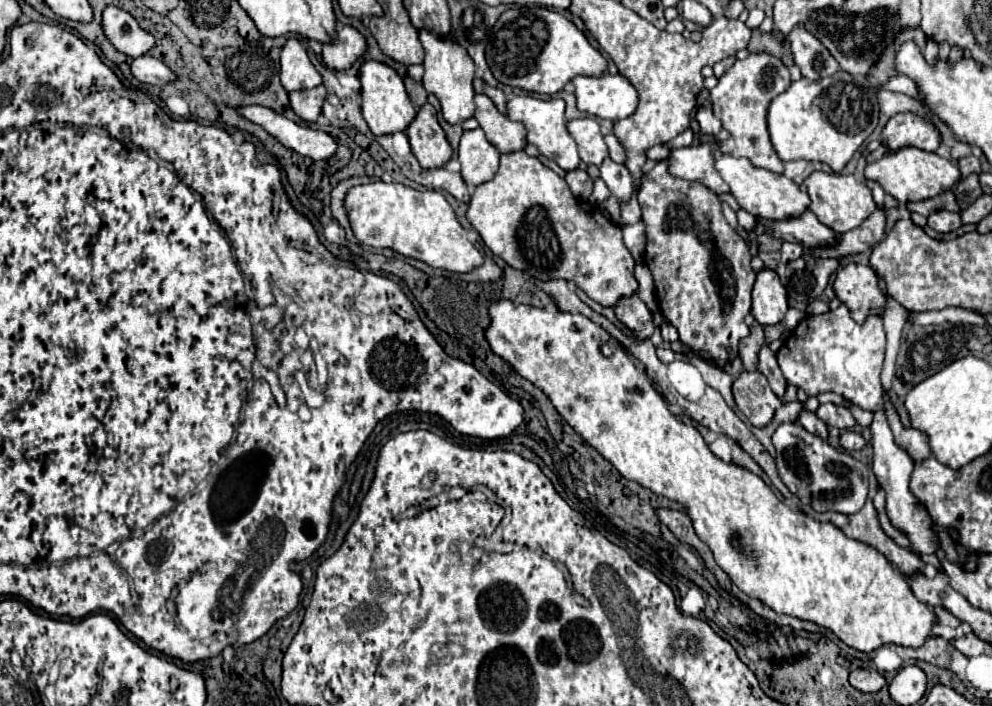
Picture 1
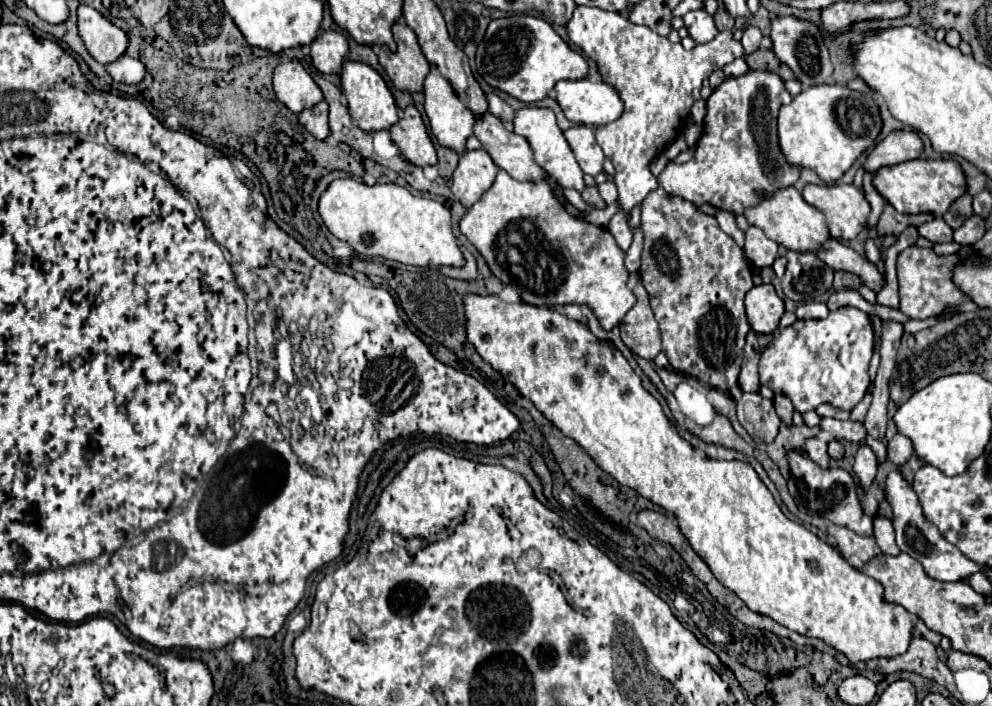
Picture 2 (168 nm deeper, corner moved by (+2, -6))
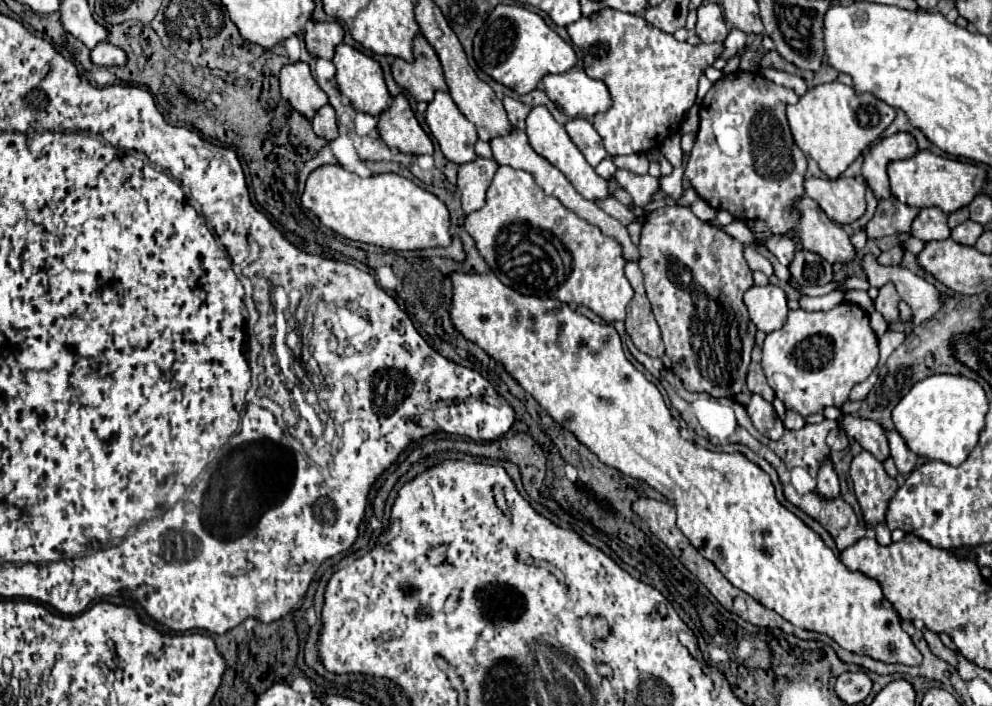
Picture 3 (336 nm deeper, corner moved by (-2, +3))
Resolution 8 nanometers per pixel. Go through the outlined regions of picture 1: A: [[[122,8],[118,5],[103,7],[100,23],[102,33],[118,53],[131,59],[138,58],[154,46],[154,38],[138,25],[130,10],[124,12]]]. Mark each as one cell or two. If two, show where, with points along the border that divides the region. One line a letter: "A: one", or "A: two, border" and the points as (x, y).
A: one

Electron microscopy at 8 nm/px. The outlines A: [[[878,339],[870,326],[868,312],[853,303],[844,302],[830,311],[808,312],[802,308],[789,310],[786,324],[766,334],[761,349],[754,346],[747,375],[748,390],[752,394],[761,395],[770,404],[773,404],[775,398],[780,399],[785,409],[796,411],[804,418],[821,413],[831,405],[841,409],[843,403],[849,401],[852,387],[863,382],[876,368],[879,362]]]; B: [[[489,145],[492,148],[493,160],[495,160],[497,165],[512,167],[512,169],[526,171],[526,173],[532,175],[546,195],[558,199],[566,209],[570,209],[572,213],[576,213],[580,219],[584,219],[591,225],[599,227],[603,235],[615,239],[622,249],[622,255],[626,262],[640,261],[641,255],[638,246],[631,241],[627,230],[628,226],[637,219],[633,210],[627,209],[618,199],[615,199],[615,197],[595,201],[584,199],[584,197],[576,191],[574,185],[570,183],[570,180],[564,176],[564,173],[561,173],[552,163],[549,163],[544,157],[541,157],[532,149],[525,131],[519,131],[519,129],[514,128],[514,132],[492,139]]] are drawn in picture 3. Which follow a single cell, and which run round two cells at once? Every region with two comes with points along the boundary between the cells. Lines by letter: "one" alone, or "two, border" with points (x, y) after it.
A: two, border (761, 349), (760, 364), (766, 382), (775, 397)
B: two, border (595, 201), (605, 212), (619, 220), (626, 228)

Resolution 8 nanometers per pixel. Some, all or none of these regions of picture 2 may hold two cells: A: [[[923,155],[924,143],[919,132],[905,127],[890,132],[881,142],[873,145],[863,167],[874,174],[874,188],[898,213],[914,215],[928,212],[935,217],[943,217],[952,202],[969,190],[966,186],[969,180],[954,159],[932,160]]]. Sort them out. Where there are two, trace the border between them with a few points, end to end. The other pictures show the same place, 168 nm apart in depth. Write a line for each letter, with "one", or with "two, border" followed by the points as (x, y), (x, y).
A: two, border (922, 157), (900, 161), (892, 165), (883, 165), (873, 173)

